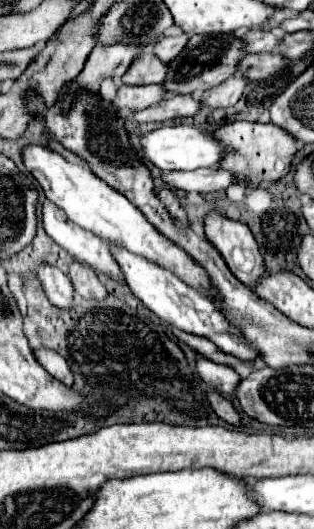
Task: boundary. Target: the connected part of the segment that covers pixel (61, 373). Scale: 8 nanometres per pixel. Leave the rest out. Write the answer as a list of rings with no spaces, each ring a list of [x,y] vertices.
[[[36,349],[36,359],[42,363],[42,367],[52,375],[56,377],[58,381],[62,381],[66,387],[72,387],[72,371],[66,363],[64,357],[60,357],[56,351],[52,349]]]

